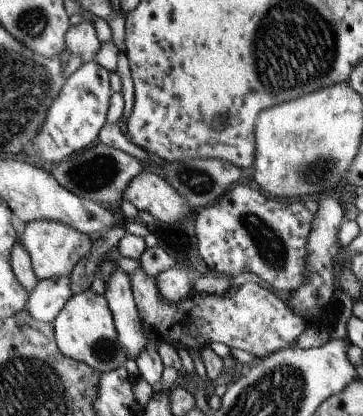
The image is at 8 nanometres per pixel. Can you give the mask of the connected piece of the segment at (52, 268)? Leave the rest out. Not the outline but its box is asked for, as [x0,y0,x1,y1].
[17,220,92,281]

